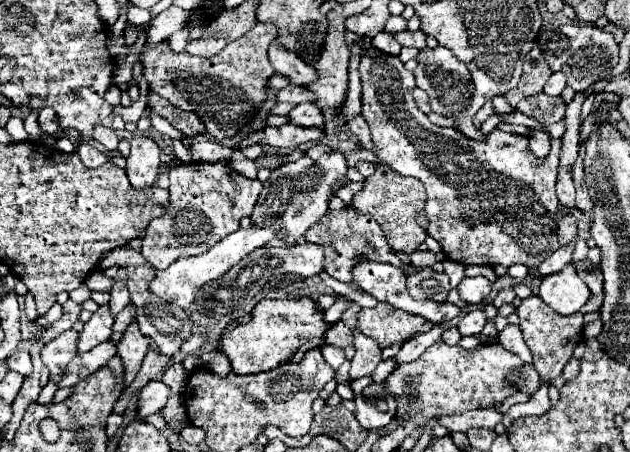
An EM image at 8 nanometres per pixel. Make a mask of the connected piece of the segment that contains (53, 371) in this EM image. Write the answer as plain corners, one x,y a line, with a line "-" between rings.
69,329
61,333
57,339
49,341
41,349
41,361
49,369
49,382
42,388
37,403
51,403
53,393
59,389
59,381
63,377
63,371
67,363
75,357
75,341
77,341
77,331

